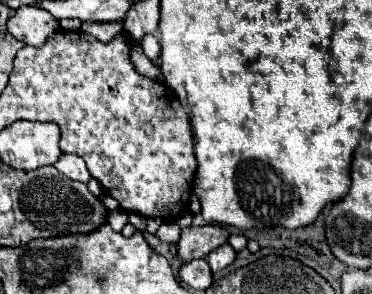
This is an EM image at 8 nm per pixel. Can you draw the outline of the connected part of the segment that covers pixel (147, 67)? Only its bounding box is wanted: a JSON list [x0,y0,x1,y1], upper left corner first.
[133,44,163,78]

